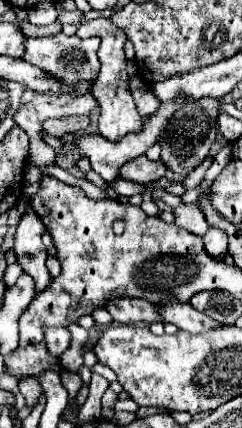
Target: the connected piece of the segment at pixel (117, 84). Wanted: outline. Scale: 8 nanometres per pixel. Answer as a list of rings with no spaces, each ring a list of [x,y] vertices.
[[[94,19],[94,21],[84,21],[78,25],[78,35],[96,35],[102,39],[100,49],[98,49],[98,59],[100,59],[100,73],[98,79],[92,85],[92,95],[100,103],[100,135],[106,137],[108,141],[118,141],[126,133],[140,129],[142,117],[138,115],[138,109],[134,105],[134,99],[128,89],[128,71],[126,71],[126,57],[124,57],[124,43],[126,35],[122,29],[110,23],[110,19]]]

